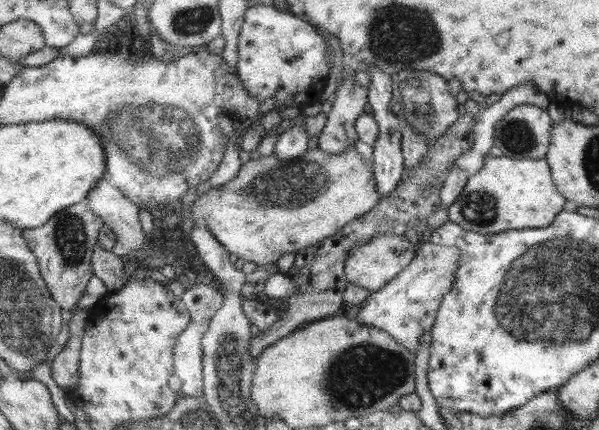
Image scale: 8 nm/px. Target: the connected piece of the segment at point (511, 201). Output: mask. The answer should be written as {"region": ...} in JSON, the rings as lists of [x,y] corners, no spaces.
{"region":[[[494,152],[483,157],[480,169],[467,177],[456,198],[444,211],[447,220],[479,234],[506,230],[542,228],[562,210],[565,199],[556,191],[546,160],[514,160]]]}

